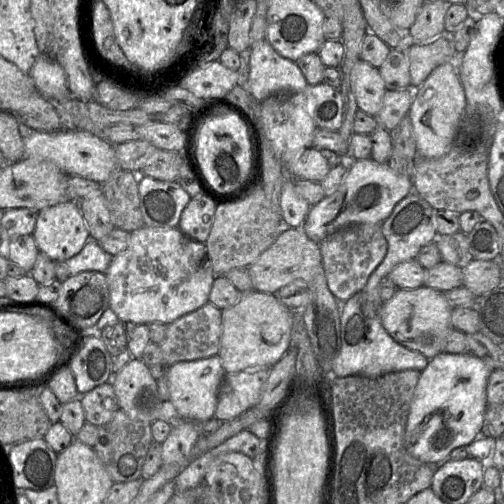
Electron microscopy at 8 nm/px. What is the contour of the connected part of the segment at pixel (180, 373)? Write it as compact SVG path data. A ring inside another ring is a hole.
M218 355L199 360L181 361L167 371L169 401L186 420L203 424L214 417L218 394L226 372Z

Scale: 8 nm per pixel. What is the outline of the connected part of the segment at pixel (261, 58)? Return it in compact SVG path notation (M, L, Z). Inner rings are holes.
M267 40L250 47L247 92L256 102L277 94L303 92L308 83L297 64L280 56Z

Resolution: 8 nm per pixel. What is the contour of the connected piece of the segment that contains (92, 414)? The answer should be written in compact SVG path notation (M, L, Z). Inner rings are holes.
M111 382L103 383L84 395L80 395L80 401L86 422L97 427L109 422L119 409Z

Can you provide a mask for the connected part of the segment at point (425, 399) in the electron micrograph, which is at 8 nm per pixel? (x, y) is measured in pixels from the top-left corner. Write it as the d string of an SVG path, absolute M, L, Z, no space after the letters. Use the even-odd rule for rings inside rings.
M441 352L432 359L429 359L429 363L427 367L421 372L419 381L417 383L413 399L410 405L410 410L408 413L406 429L405 429L406 447L408 448L410 454L413 457L425 463L439 465L449 458L449 455L452 452L452 450L454 450L457 447L468 446L476 438L481 436L481 429L483 426L484 416L488 407L486 399L486 386L491 371L492 369L483 360L474 356L471 353L450 354L450 353Z

